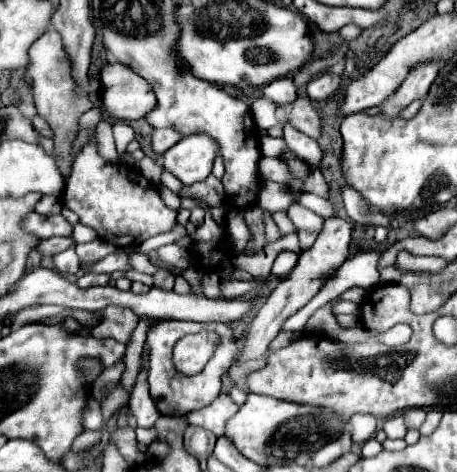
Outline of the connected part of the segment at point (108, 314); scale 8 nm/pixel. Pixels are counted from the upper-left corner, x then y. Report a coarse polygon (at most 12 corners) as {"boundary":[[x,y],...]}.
{"boundary":[[109,305],[93,337],[113,337],[127,343],[137,315],[131,309]]}

